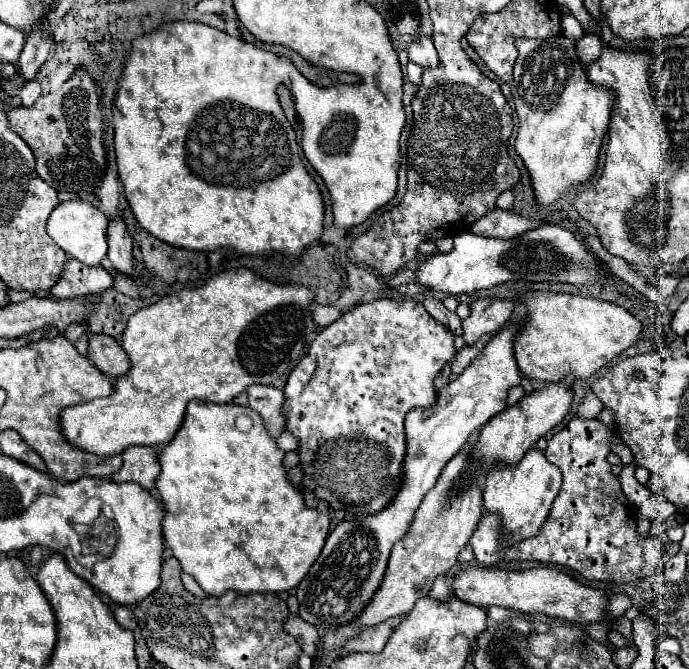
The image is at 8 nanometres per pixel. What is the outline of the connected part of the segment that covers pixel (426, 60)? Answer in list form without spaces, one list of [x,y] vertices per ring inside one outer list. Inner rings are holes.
[[[429,36],[425,38],[417,38],[407,46],[409,52],[409,60],[417,62],[419,66],[437,66],[437,52],[433,46],[433,40]]]

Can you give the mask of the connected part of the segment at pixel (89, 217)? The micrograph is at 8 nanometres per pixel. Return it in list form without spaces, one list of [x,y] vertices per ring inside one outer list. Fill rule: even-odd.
[[[61,202],[49,216],[47,234],[55,240],[59,248],[67,252],[67,256],[81,260],[89,266],[99,266],[107,256],[107,228],[109,218],[89,202]]]

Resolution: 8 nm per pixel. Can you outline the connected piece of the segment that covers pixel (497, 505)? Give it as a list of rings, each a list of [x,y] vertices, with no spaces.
[[[531,448],[523,460],[515,466],[511,464],[497,464],[485,476],[485,490],[483,490],[483,504],[485,510],[497,512],[503,520],[503,534],[507,542],[523,540],[525,536],[531,538],[539,532],[541,524],[545,522],[555,496],[561,488],[561,472],[551,462],[545,460],[545,454],[537,448]]]

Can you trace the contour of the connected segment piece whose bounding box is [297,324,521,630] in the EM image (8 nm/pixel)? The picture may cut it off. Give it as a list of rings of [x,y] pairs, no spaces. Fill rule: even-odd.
[[[507,324],[501,332],[497,332],[493,340],[487,344],[487,348],[483,350],[483,356],[471,362],[461,376],[457,376],[453,382],[449,382],[445,388],[437,392],[437,400],[431,408],[413,408],[411,412],[407,412],[407,418],[405,418],[407,454],[403,458],[401,488],[395,494],[395,500],[391,500],[389,506],[385,506],[381,512],[375,512],[371,516],[355,516],[353,520],[343,520],[335,526],[335,530],[331,530],[321,556],[317,558],[317,562],[311,566],[307,576],[297,586],[297,598],[301,604],[299,616],[305,622],[313,624],[319,630],[327,630],[327,628],[351,624],[353,620],[357,620],[357,616],[361,616],[363,608],[371,602],[371,596],[375,596],[375,592],[379,590],[379,584],[383,582],[383,572],[387,570],[391,548],[395,546],[395,542],[407,536],[407,528],[411,526],[411,520],[415,518],[415,510],[419,508],[423,496],[435,486],[445,464],[463,448],[463,444],[469,442],[475,430],[483,428],[487,420],[491,420],[495,414],[505,410],[507,390],[511,386],[517,386],[521,380],[521,374],[513,356],[513,338],[517,334],[517,328],[519,324]]]

